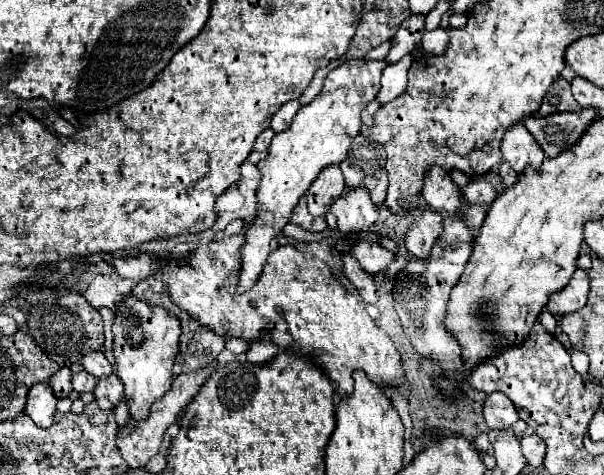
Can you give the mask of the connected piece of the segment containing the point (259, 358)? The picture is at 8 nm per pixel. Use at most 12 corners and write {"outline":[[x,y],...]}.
{"outline":[[269,338],[249,344],[247,360],[263,364],[279,348]]}

